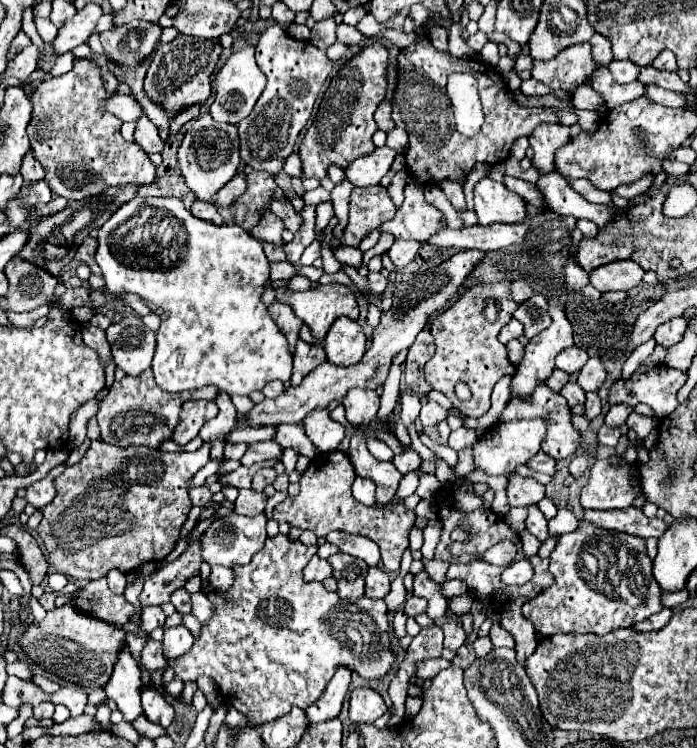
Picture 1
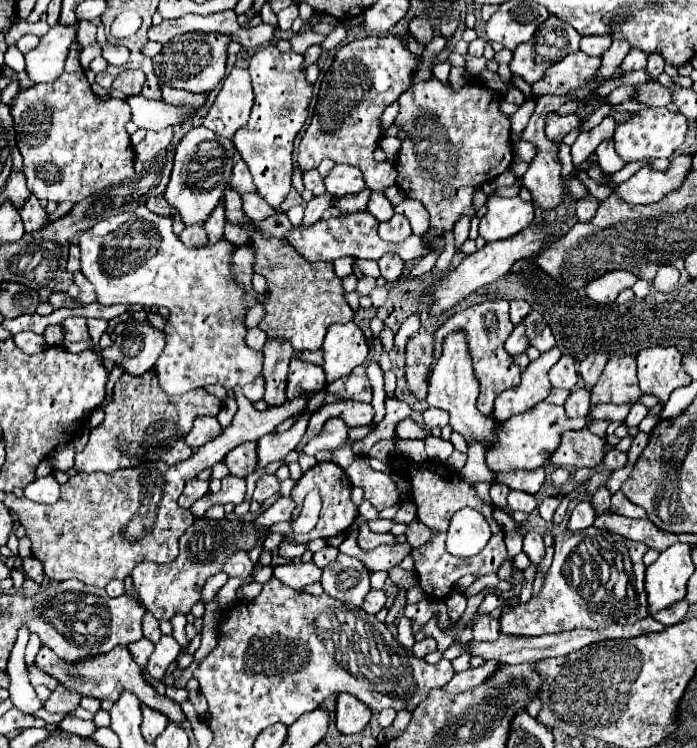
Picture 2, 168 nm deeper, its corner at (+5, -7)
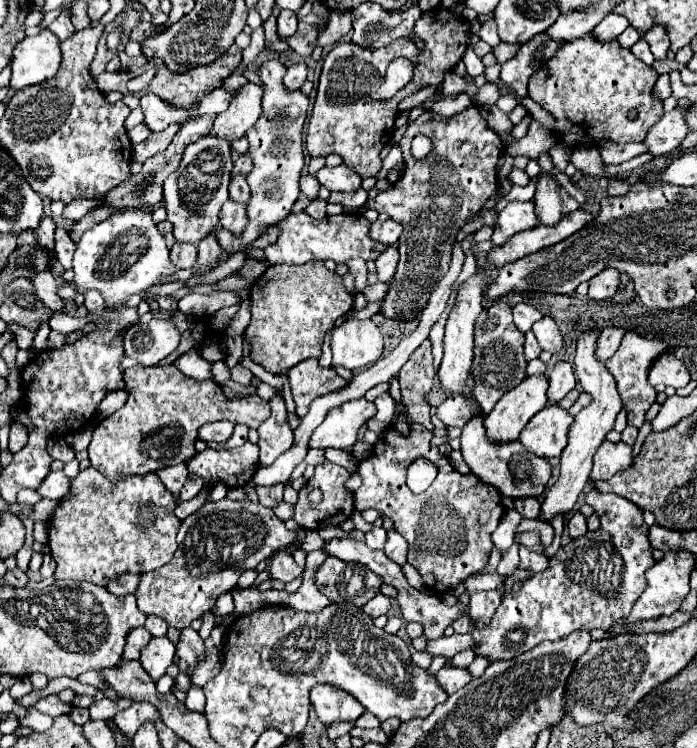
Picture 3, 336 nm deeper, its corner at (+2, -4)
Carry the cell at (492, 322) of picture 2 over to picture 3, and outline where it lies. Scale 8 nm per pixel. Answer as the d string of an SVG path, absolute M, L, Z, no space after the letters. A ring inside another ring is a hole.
M493 302L491 306L483 308L475 322L475 348L473 348L473 364L471 364L471 378L475 380L473 398L479 402L481 410L489 414L499 398L519 386L525 378L527 360L523 356L525 336L515 328L511 306L505 302Z

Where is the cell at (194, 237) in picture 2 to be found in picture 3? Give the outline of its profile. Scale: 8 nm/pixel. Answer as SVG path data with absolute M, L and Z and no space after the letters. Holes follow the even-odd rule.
M175 244L171 248L171 264L175 268L191 268L197 262L197 246L195 244Z

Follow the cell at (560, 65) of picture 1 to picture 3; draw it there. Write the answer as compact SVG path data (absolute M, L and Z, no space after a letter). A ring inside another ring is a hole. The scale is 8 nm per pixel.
M589 32L563 44L541 64L529 78L529 98L553 116L553 134L569 148L599 148L601 140L643 142L647 130L663 116L663 102L653 94L657 78L659 74L651 66L621 48L617 40L601 42ZM631 110L637 110L637 118L629 118Z

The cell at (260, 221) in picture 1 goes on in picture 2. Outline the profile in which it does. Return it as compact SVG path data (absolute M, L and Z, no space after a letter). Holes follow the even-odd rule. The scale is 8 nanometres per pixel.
M236 159L236 165L234 165L234 171L232 171L232 179L230 179L230 187L236 189L240 195L256 193L252 175L250 175L250 171L248 171L248 167L246 167L246 163L242 159Z

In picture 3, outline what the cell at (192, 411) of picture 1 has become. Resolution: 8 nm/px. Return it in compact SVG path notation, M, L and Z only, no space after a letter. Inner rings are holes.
M221 420L221 422L213 422L213 424L205 424L199 432L199 438L205 440L205 442L227 442L233 434L233 426L235 424L229 424L229 420Z

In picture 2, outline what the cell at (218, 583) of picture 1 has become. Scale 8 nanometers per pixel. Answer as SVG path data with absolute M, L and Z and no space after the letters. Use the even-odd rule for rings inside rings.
M246 583L246 585L238 587L236 595L238 595L240 601L252 601L254 597L260 595L260 591L262 591L262 585L260 583Z

